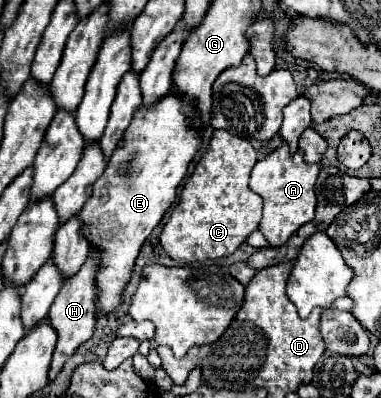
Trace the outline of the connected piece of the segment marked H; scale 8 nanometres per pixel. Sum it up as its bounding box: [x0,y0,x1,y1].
[49,249,97,381]

